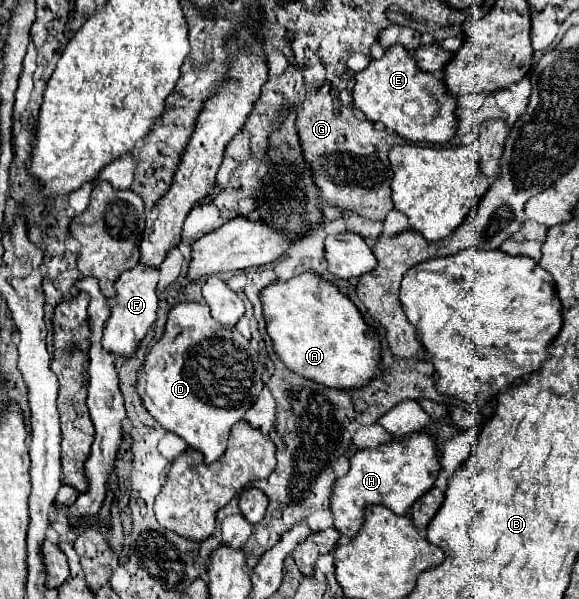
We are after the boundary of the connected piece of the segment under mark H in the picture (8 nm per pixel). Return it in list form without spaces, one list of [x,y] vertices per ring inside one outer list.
[[[425,431],[413,433],[413,437],[393,439],[383,443],[375,449],[357,451],[351,457],[349,473],[337,479],[335,491],[331,495],[331,513],[335,515],[335,529],[345,537],[355,537],[361,529],[361,511],[367,505],[385,505],[397,515],[407,515],[411,505],[425,495],[439,471],[439,453],[437,453],[437,439]]]

